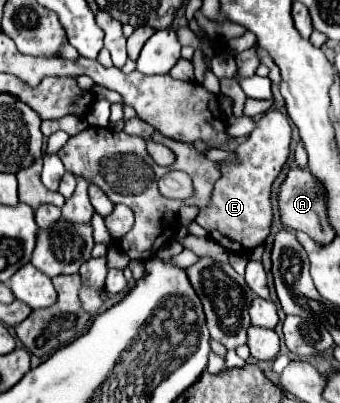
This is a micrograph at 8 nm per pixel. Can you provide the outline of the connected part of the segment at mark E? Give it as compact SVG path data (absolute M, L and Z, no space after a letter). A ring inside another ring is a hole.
M268 110L260 116L258 128L234 150L240 162L220 162L222 176L216 180L210 204L200 208L196 222L208 232L208 236L222 244L226 250L248 252L260 246L270 234L272 226L272 184L282 172L290 156L292 128L284 114Z

